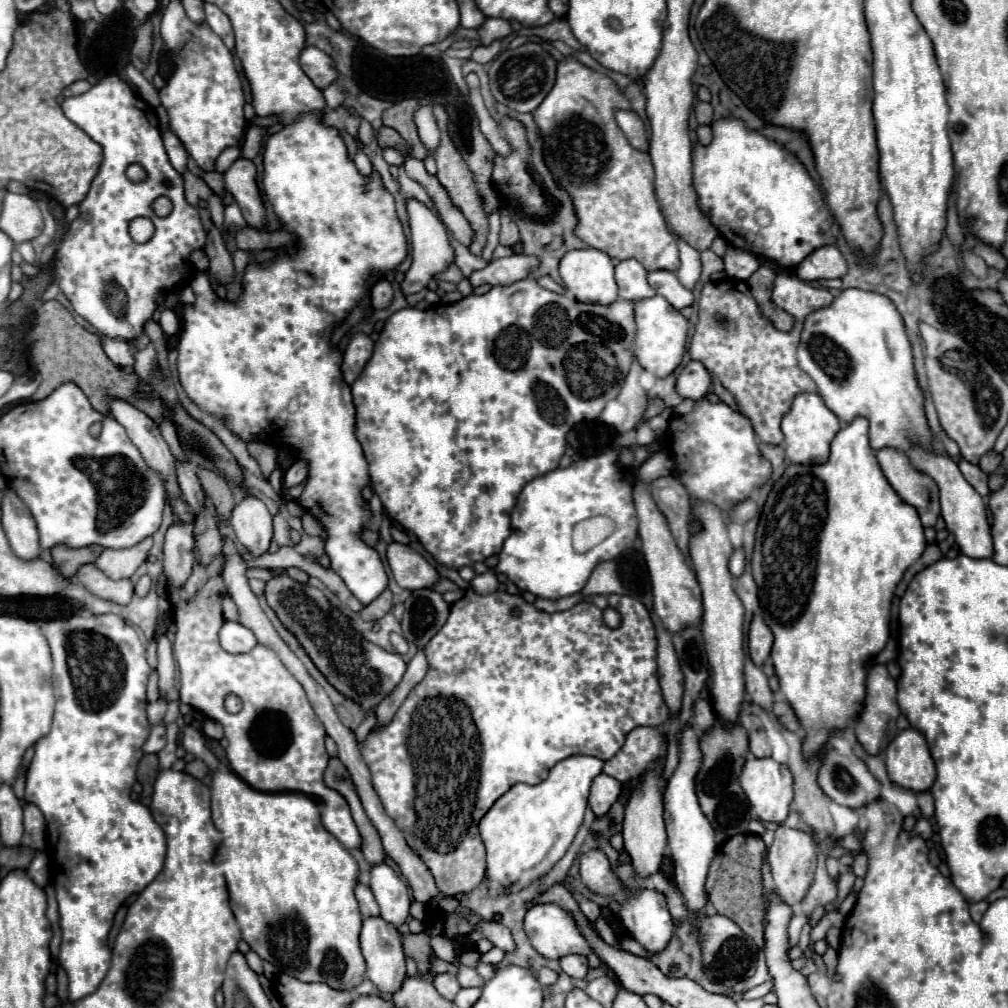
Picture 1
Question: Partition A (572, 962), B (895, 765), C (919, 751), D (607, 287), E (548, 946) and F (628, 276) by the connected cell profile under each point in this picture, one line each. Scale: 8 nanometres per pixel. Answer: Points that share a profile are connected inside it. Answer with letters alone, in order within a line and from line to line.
A
B C
D
E
F

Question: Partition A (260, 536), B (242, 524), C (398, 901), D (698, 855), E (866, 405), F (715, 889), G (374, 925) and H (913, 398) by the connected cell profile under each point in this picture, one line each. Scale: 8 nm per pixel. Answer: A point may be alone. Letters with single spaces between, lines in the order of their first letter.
A B
C
D
E H
F
G

